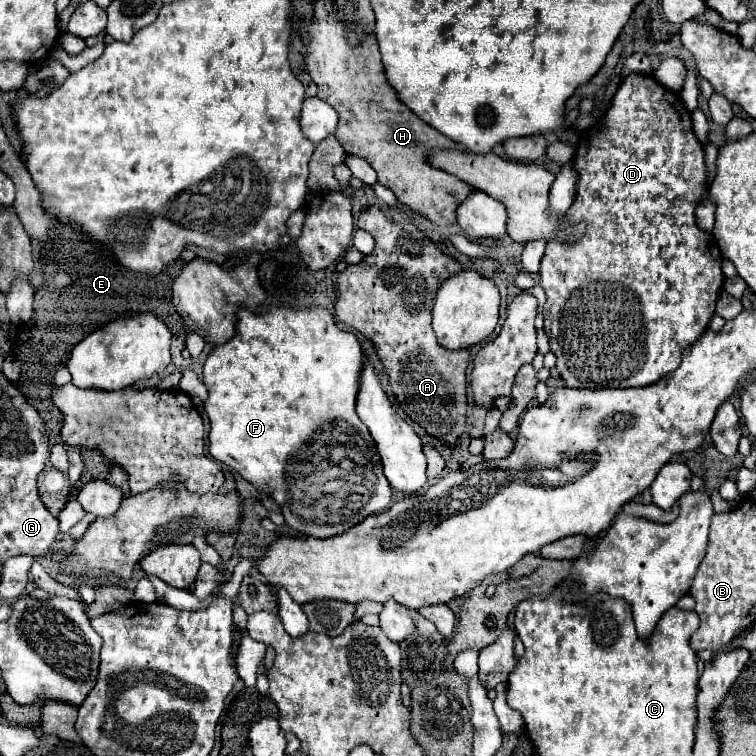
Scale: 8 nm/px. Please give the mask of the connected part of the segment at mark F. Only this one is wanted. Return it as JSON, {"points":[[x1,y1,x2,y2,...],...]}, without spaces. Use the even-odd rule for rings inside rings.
{"points":[[277,307,259,315,241,309,235,337,215,347,205,361,201,381,209,391,205,411,211,421,211,457,235,469,255,489,267,491,279,505,285,523,301,535,319,539,341,535,391,503,391,487,383,475,375,441,355,413,363,361,357,337,339,329,323,307],[305,445,311,445,311,453,299,453]]}

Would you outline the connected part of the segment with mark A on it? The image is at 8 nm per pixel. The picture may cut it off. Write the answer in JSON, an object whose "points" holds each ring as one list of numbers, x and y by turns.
{"points":[[367,207,357,219,357,227,365,229,375,237,375,249,371,255,363,257,363,261,359,261,357,265,349,265,345,271,339,273,341,297,335,303,335,317,373,341,377,355,389,375,391,391,401,409,411,417,411,421,419,423,427,435,441,439,447,447,457,447,467,423,465,369,469,361,469,351,451,351,437,343,431,327,431,309,441,283,451,275,459,273,461,265,455,259,443,255,435,247,435,243,425,239,423,233,411,223,389,221,379,207]]}

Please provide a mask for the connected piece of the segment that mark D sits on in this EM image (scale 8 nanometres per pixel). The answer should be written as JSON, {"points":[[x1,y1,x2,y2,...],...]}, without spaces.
{"points":[[631,73,621,81,615,97,611,99,607,113,601,119,597,119,593,127,579,133,579,145,575,149,575,171,577,171,577,197,569,207,565,221,569,221,569,225,585,221,587,223,585,235,573,245,563,245,557,239,549,241,539,271,539,285,547,293,545,329,549,335,551,353,557,357,557,371,567,387,579,387,579,389,651,385,661,377,665,377,667,373,675,371,681,363,683,349,695,343,701,337,701,333,707,329,715,313,715,303,719,299,723,279,725,279,721,271,721,253,717,241,713,239,711,233,699,229,695,221,695,209,703,193,707,191,707,169,703,159,703,145,697,141,691,129,691,113,685,109,677,93,671,93,669,89,659,85,651,75]]}

